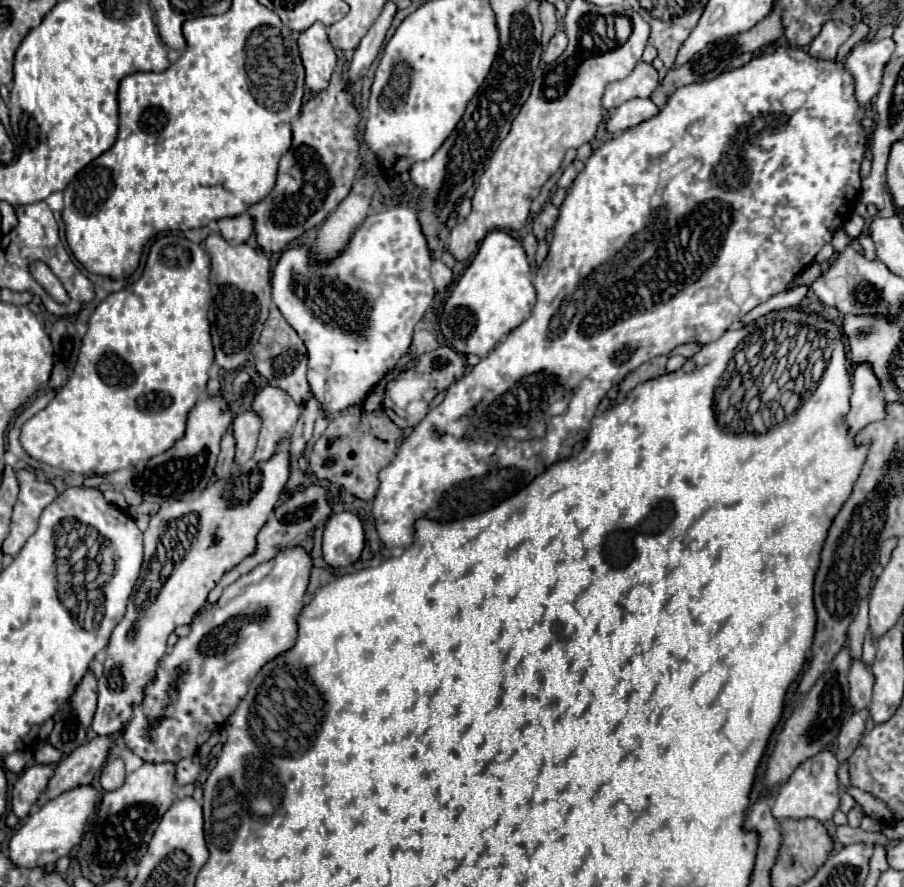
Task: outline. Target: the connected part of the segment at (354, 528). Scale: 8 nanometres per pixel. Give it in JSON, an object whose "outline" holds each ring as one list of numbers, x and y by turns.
{"outline":[[350,511,328,519,322,541,322,555,330,567,348,567,360,559,364,549,364,529,358,515]]}

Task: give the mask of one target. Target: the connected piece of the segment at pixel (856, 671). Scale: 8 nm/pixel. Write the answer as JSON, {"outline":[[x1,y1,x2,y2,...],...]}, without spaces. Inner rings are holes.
{"outline":[[860,659,852,661,848,681,850,681,850,697,848,699,850,699,852,709,854,711,866,709,872,701,872,685,874,685,874,675,872,675,870,667,866,667]]}

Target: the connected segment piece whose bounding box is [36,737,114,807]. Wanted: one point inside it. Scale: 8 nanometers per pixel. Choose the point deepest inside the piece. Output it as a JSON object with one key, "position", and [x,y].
{"position":[79,768]}

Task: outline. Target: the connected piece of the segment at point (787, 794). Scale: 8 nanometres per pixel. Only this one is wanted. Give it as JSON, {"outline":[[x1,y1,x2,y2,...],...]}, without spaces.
{"outline":[[832,751,818,753,818,757,810,757,810,761,804,761,798,765,798,769,792,773,792,777,786,781,786,785,780,787,772,801,772,815,776,819,818,819,820,823,832,819,832,813,838,809,840,803,840,785,838,785,838,761]]}

